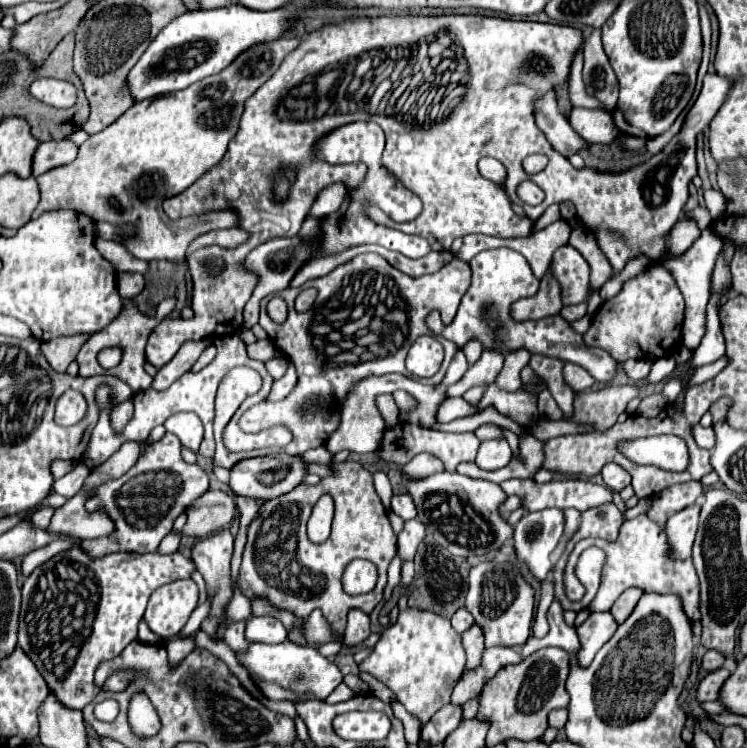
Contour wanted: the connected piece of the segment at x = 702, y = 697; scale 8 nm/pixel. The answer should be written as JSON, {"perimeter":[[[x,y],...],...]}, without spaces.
{"perimeter":[[[718,669],[718,671],[712,671],[708,673],[700,683],[698,683],[698,689],[696,689],[696,699],[698,701],[716,701],[718,699],[718,691],[724,683],[724,679],[728,679],[728,669]]]}

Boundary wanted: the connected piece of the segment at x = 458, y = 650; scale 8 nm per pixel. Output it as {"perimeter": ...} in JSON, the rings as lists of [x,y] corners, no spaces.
{"perimeter":[[[400,603],[398,621],[390,629],[382,631],[374,653],[360,663],[360,671],[374,675],[378,681],[388,685],[406,711],[416,715],[420,723],[426,723],[440,707],[450,703],[452,689],[464,673],[464,665],[466,653],[462,637],[452,629],[448,619]]]}

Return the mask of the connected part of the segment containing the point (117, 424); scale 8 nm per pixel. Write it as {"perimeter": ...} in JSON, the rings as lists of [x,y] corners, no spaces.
{"perimeter":[[[133,395],[130,399],[126,399],[122,405],[114,407],[112,411],[112,429],[116,433],[121,433],[124,426],[128,423],[133,415]]]}

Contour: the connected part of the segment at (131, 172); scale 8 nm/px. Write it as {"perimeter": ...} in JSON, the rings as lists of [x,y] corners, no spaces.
{"perimeter":[[[298,37],[258,43],[242,51],[224,71],[196,81],[192,87],[132,105],[108,129],[90,135],[78,147],[78,155],[72,163],[56,167],[36,179],[40,203],[32,217],[52,209],[74,209],[88,215],[92,221],[108,221],[114,225],[134,223],[137,234],[123,245],[135,257],[147,262],[155,257],[184,257],[190,243],[188,253],[214,243],[220,247],[238,247],[248,237],[240,229],[228,229],[238,223],[232,211],[214,211],[172,221],[162,211],[162,201],[190,187],[208,167],[224,157],[244,111],[244,101],[274,75],[284,57],[294,51],[298,43]]]}

